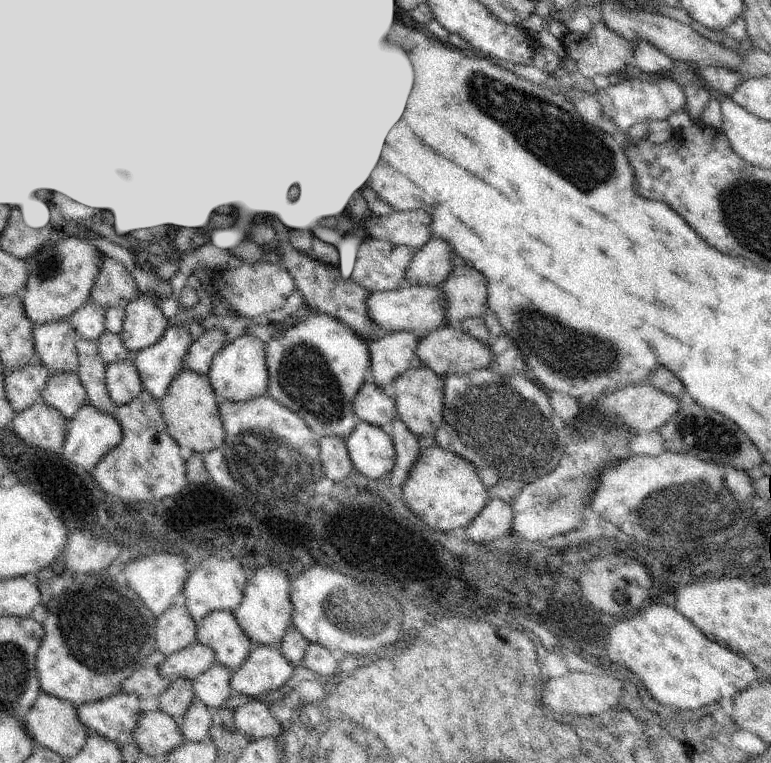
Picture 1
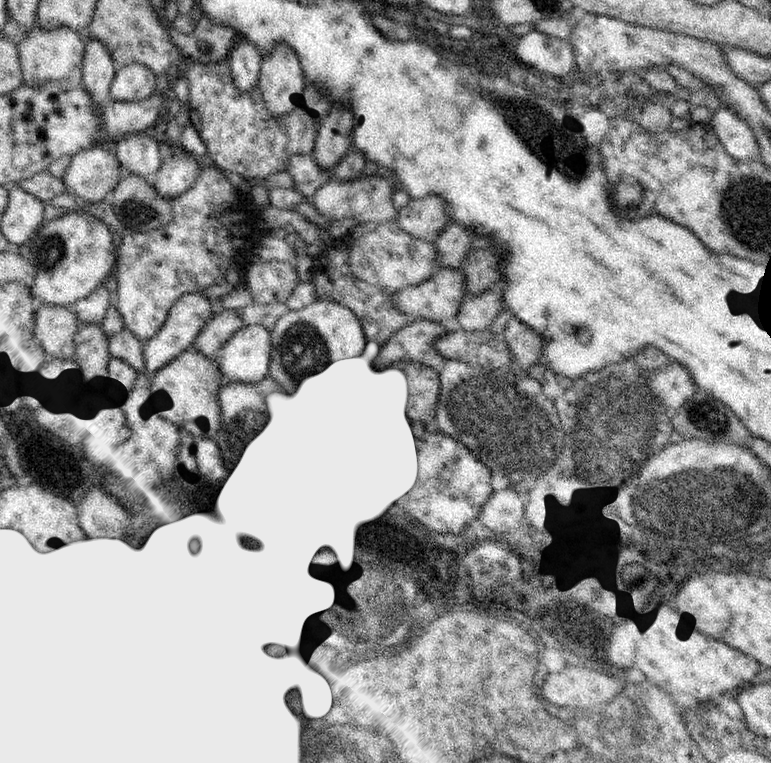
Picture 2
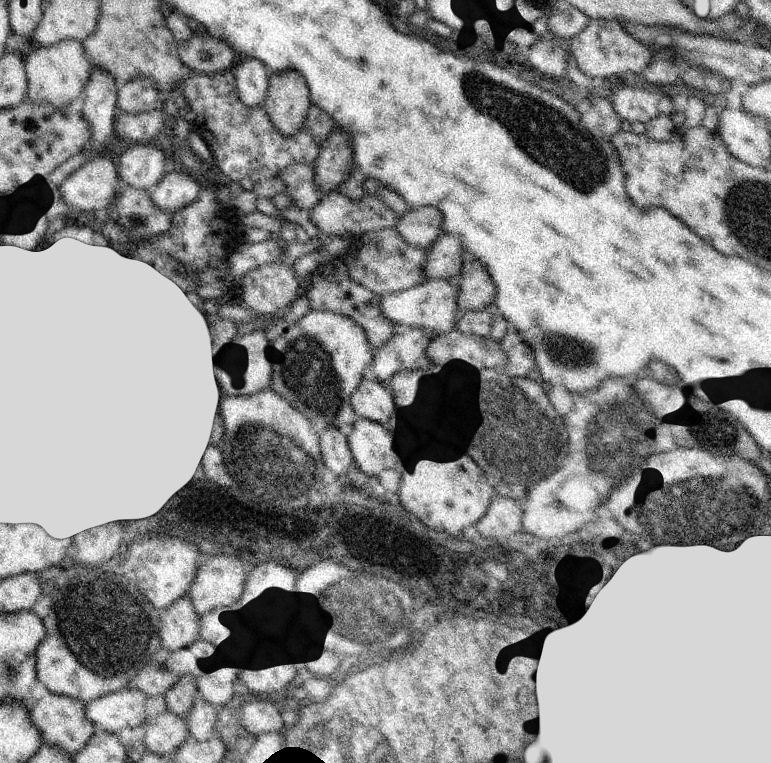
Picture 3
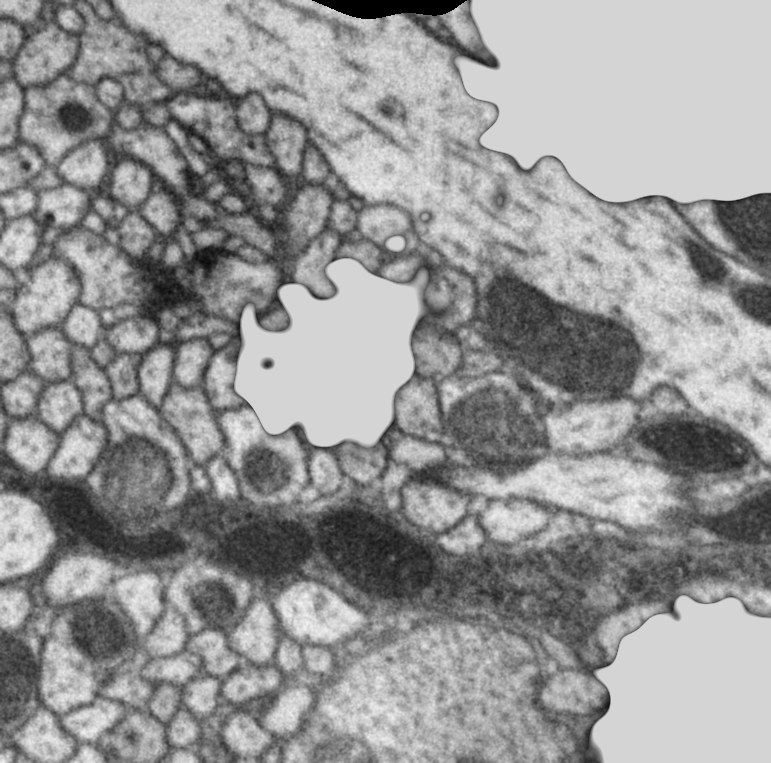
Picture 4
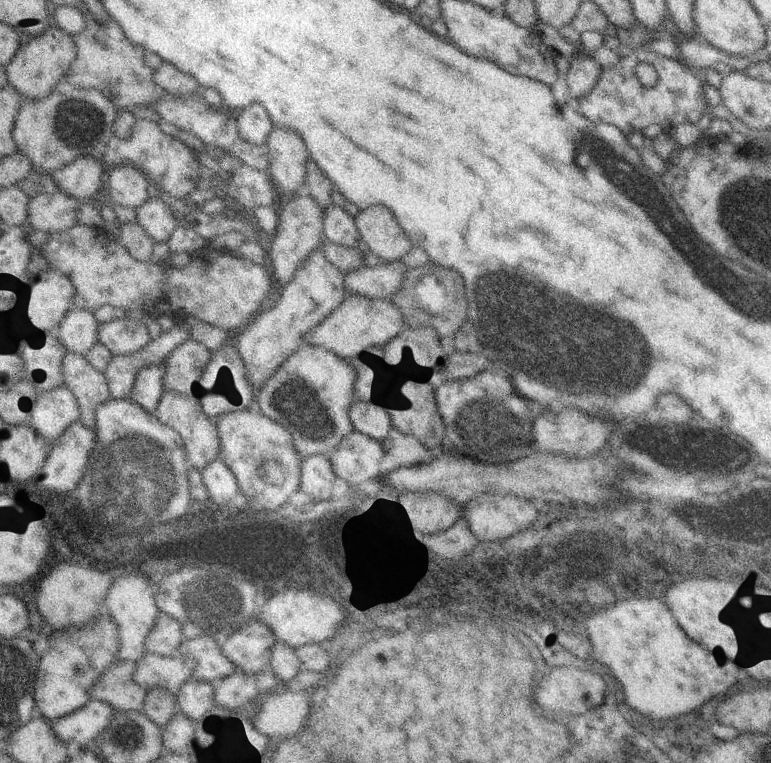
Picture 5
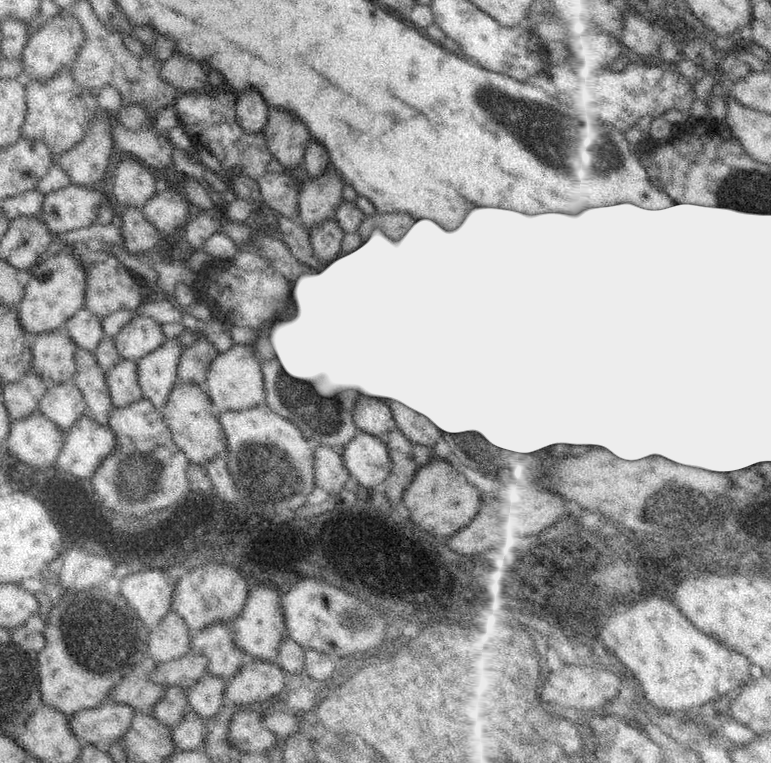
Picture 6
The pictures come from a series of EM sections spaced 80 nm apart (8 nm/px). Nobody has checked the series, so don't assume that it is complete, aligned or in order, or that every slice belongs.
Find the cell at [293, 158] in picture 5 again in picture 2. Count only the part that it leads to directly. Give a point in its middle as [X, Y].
[282, 81]

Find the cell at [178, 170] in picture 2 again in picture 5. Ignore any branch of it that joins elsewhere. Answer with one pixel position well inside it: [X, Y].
[156, 217]

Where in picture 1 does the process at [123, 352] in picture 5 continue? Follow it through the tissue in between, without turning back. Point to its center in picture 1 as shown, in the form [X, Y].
[144, 324]

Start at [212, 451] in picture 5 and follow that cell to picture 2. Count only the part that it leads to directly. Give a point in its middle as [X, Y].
[187, 392]

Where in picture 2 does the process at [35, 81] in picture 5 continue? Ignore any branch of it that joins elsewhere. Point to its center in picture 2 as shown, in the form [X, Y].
[71, 1]

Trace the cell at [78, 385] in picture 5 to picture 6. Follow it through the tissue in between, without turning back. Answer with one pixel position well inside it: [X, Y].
[90, 378]

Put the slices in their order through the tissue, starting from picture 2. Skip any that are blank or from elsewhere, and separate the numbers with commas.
2, 3, 1, 6, 4, 5

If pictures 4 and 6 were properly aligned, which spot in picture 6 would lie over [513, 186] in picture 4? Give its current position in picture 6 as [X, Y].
[513, 192]

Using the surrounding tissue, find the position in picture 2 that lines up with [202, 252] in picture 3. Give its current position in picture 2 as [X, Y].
[197, 246]

